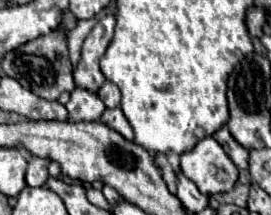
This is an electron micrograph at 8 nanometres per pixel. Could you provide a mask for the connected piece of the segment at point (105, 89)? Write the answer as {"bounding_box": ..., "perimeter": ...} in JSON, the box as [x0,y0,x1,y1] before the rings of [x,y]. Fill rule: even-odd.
{"bounding_box":[98,80,120,108],"perimeter":[[[106,80],[106,82],[102,84],[102,88],[98,90],[98,96],[104,100],[104,104],[106,104],[108,108],[114,108],[114,106],[120,104],[120,90],[118,90],[118,86],[114,86],[110,80]]]}

